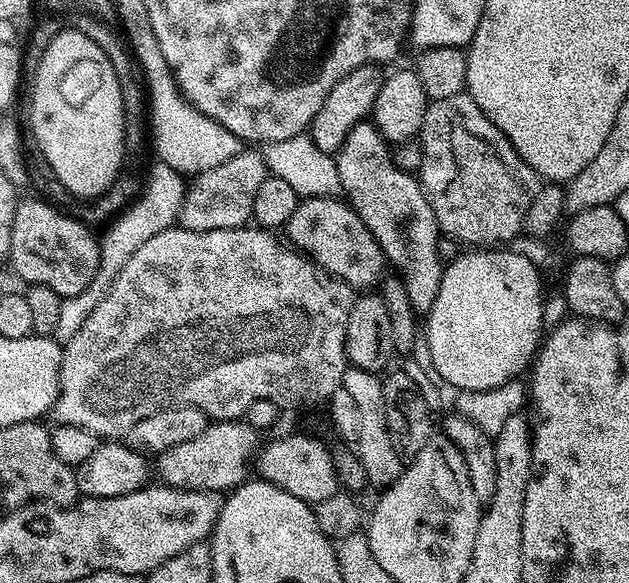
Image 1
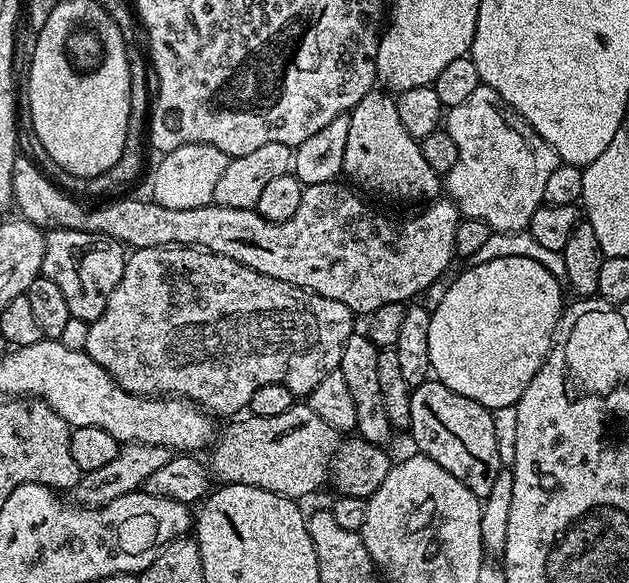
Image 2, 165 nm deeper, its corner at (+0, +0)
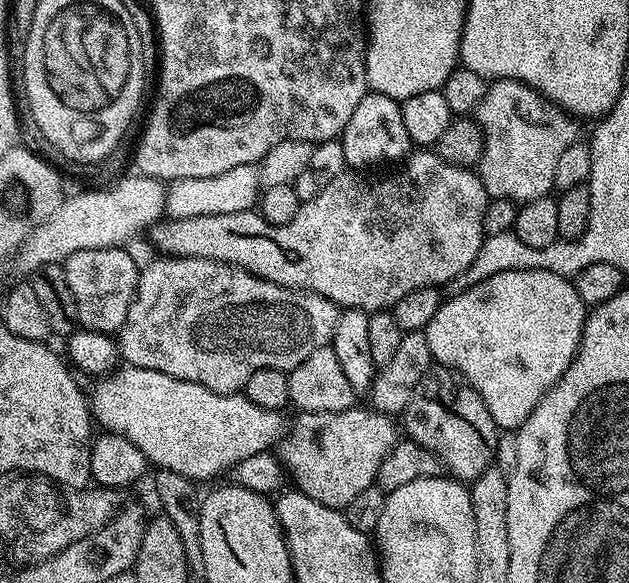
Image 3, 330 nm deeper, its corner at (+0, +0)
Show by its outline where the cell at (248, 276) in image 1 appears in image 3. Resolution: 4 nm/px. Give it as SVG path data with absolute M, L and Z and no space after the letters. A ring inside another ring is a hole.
M170 255L156 259L160 260L152 260L148 265L145 263L141 267L138 286L134 298L130 302L126 322L121 326L118 333L118 356L125 365L158 370L162 374L170 374L170 378L182 378L206 386L206 390L236 394L243 389L246 378L250 378L250 374L254 374L254 370L269 368L270 370L282 370L290 373L294 370L294 366L302 366L302 362L306 362L306 358L310 358L310 354L314 354L314 350L327 348L331 345L334 326L338 322L341 309L318 294L297 292L295 288L283 288L274 282L258 278L254 274L236 267L235 264L223 264L217 260Z

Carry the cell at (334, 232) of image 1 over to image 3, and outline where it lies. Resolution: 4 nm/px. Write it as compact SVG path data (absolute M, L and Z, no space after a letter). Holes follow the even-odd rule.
M434 150L413 151L399 167L392 171L396 170L397 172L392 172L389 176L380 177L372 176L376 174L365 174L360 170L346 170L342 174L338 174L338 178L331 180L314 198L303 201L298 214L294 214L294 218L290 218L290 222L286 222L286 226L268 224L260 217L259 211L253 210L238 214L202 214L202 218L178 218L177 220L161 218L148 229L146 236L147 239L152 239L153 246L160 251L157 253L170 256L193 256L194 258L217 260L223 264L235 264L236 267L263 280L274 282L283 288L295 288L297 292L318 294L341 309L357 308L369 314L391 310L398 302L398 298L406 298L406 294L410 294L410 290L440 288L446 282L450 282L450 278L458 278L458 274L462 274L462 270L466 270L466 266L470 266L470 262L474 262L474 257L478 254L485 238L483 214L485 214L487 204L490 201L488 191L482 186L479 175L473 169L450 166L450 162L438 158L438 154Z

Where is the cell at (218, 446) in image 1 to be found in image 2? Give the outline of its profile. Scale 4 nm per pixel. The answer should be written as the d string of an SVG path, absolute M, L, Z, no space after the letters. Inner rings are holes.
M293 402L290 410L284 411L283 414L274 414L271 418L248 414L243 418L233 419L229 424L232 425L221 436L219 433L215 437L210 448L210 472L215 479L216 476L220 479L221 485L245 484L299 501L300 496L308 496L311 492L318 491L324 483L329 483L332 458L336 455L342 440L334 429L326 426L322 418L318 418L318 414L314 414L314 410L308 408L307 403Z

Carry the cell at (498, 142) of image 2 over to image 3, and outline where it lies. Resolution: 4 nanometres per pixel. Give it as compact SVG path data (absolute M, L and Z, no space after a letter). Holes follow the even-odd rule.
M493 80L482 102L478 102L474 119L484 135L478 175L491 199L527 202L553 191L558 158L566 146L578 140L577 121L569 113L520 80Z

